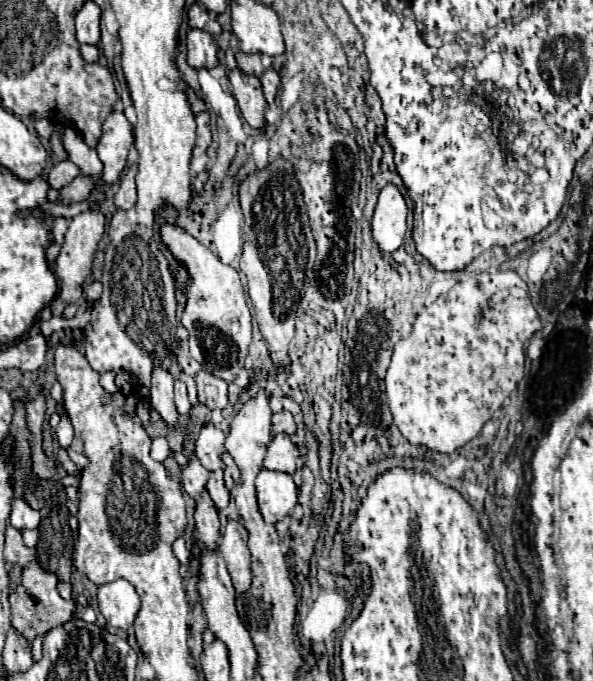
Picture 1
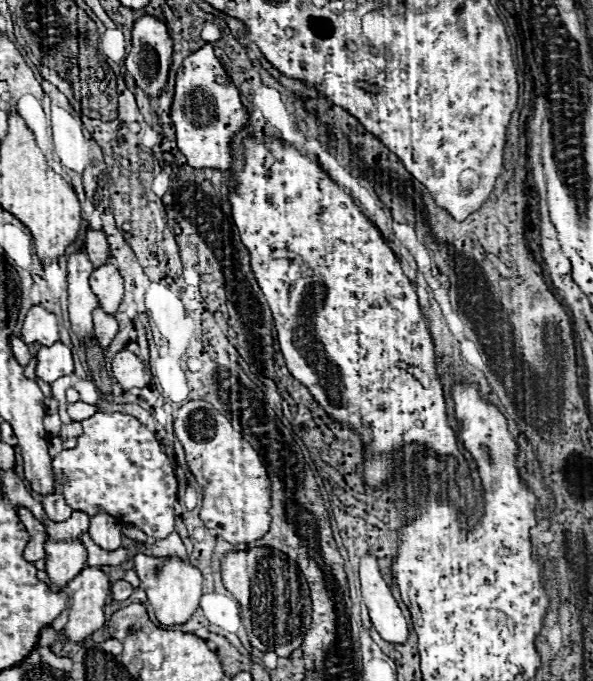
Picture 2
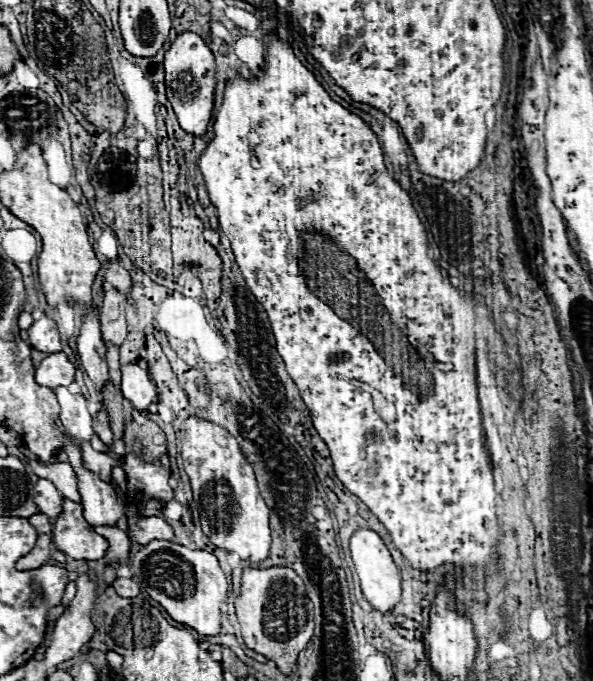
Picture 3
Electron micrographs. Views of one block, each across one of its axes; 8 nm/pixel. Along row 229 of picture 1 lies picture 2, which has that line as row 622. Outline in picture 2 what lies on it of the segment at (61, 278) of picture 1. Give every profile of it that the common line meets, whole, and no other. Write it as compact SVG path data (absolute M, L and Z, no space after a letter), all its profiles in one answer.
M86 566L68 582L68 590L72 608L64 632L68 640L80 642L104 626L104 604L110 592L110 582L102 570Z

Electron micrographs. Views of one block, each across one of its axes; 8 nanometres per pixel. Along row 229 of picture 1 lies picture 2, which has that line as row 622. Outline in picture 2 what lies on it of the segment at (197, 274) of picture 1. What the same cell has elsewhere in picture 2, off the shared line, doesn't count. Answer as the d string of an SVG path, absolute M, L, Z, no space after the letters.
M136 554L134 556L134 566L136 574L140 578L142 588L148 594L148 600L156 612L156 618L166 624L184 624L192 612L198 608L200 596L202 596L202 574L196 566L188 564L186 560L178 558L154 558L146 554Z

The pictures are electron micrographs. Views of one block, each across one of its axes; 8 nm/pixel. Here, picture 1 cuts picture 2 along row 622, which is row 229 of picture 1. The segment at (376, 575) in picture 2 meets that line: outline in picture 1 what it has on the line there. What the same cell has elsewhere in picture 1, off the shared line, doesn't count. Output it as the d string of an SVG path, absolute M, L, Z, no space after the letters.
M386 184L380 190L378 206L372 218L372 234L380 250L394 252L400 248L406 234L406 216L408 206L404 196L394 184Z

